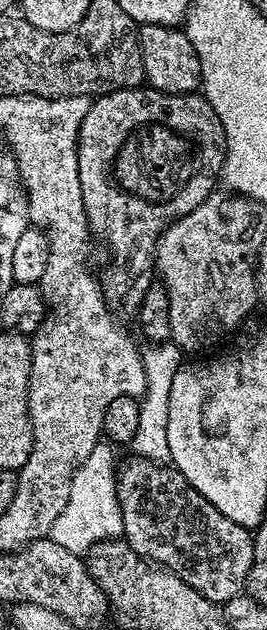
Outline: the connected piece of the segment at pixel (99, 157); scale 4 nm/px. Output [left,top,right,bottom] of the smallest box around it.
[79,88,227,312]

